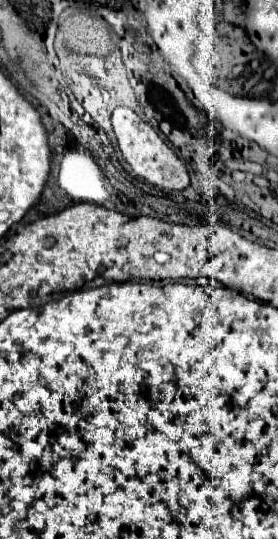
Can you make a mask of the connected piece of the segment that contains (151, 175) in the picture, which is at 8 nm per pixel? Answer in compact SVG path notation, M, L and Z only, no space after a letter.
M118 107L112 113L112 127L114 127L114 133L118 137L118 145L120 145L124 159L148 183L158 185L162 189L170 189L170 191L180 191L180 189L186 189L190 185L188 171L186 171L184 163L178 159L178 155L160 139L160 135L152 129L152 125L142 121L132 109Z

